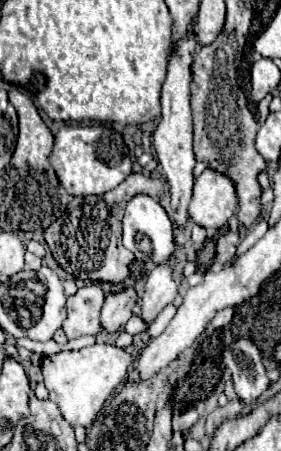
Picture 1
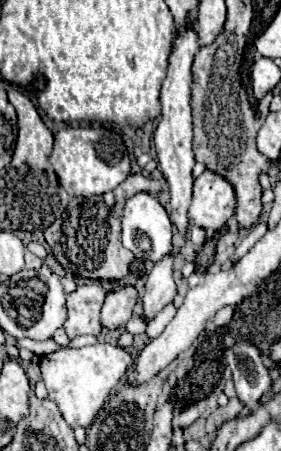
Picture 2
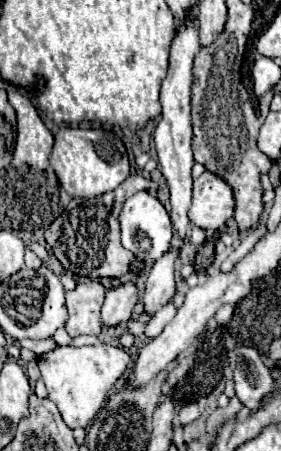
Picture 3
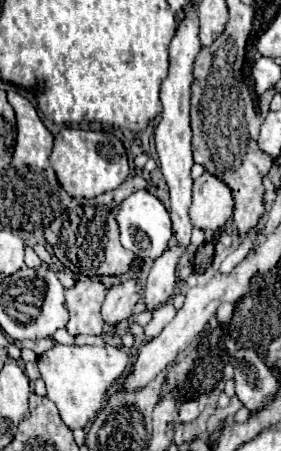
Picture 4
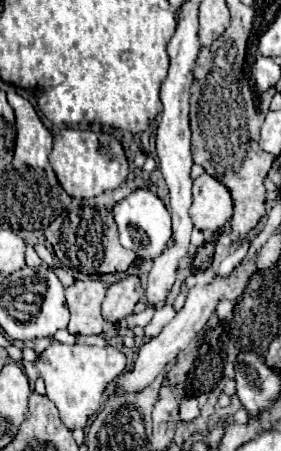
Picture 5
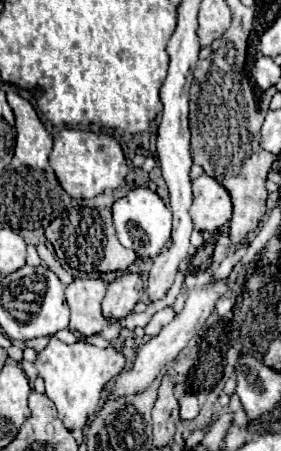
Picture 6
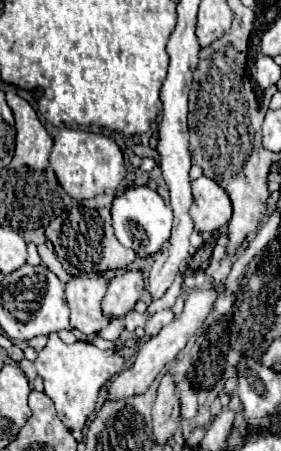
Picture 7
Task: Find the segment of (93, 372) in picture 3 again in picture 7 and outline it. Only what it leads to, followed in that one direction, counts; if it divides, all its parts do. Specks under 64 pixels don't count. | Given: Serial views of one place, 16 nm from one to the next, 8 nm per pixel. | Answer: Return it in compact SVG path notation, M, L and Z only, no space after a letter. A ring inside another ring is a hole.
M50 334L48 344L44 350L38 352L34 366L38 370L38 376L42 376L44 380L48 398L58 410L58 418L68 430L82 430L86 426L86 420L96 410L102 386L124 368L124 356L118 354L114 348L100 350L88 342L76 342L68 346L56 334Z

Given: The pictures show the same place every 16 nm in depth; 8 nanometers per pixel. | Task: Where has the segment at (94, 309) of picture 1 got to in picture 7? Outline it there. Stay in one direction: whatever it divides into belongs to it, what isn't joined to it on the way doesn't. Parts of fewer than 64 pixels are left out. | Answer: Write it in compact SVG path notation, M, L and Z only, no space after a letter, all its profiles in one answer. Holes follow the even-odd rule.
M98 274L74 276L66 284L66 300L70 306L70 328L82 334L98 334L108 326L108 318L100 310L106 294L106 280Z

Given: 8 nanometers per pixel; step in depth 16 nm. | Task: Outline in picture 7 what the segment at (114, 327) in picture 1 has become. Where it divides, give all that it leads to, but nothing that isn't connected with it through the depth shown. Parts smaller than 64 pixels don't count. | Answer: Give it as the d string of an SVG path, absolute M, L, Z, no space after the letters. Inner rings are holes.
M124 272L116 276L102 300L102 312L108 318L124 318L144 294L142 272Z

